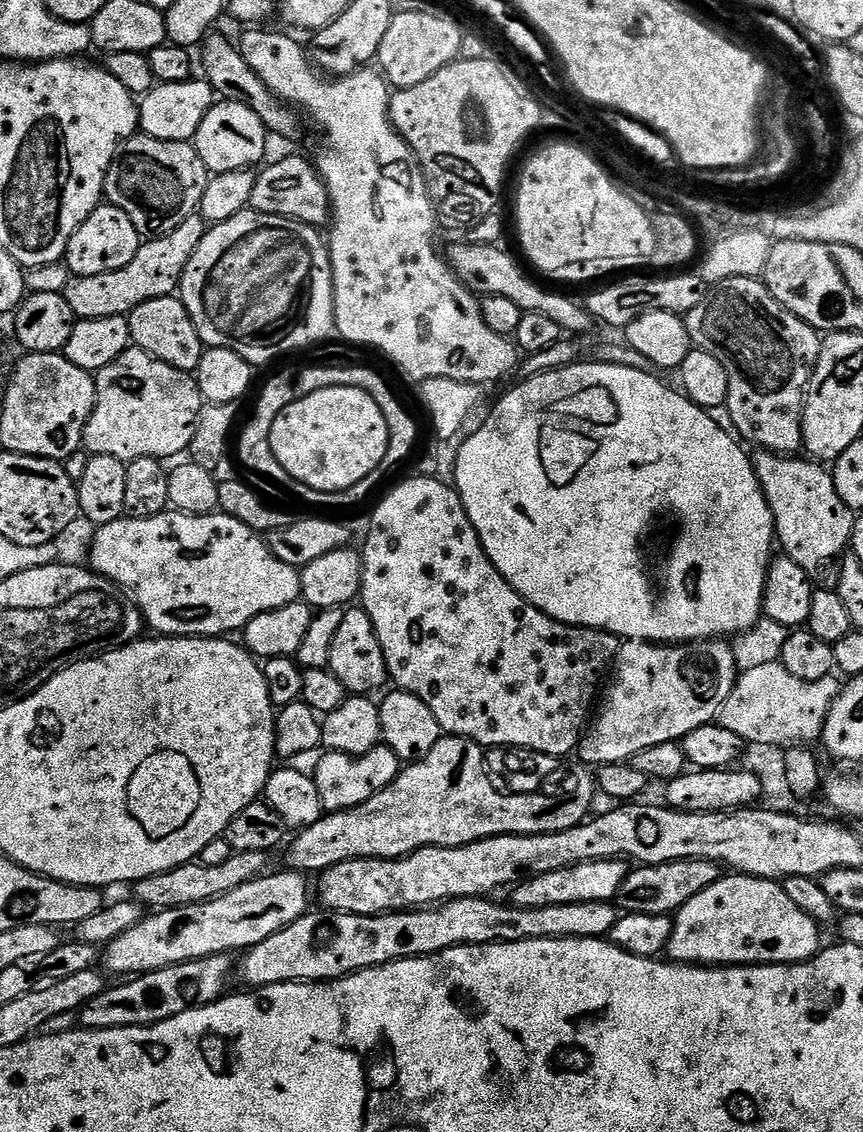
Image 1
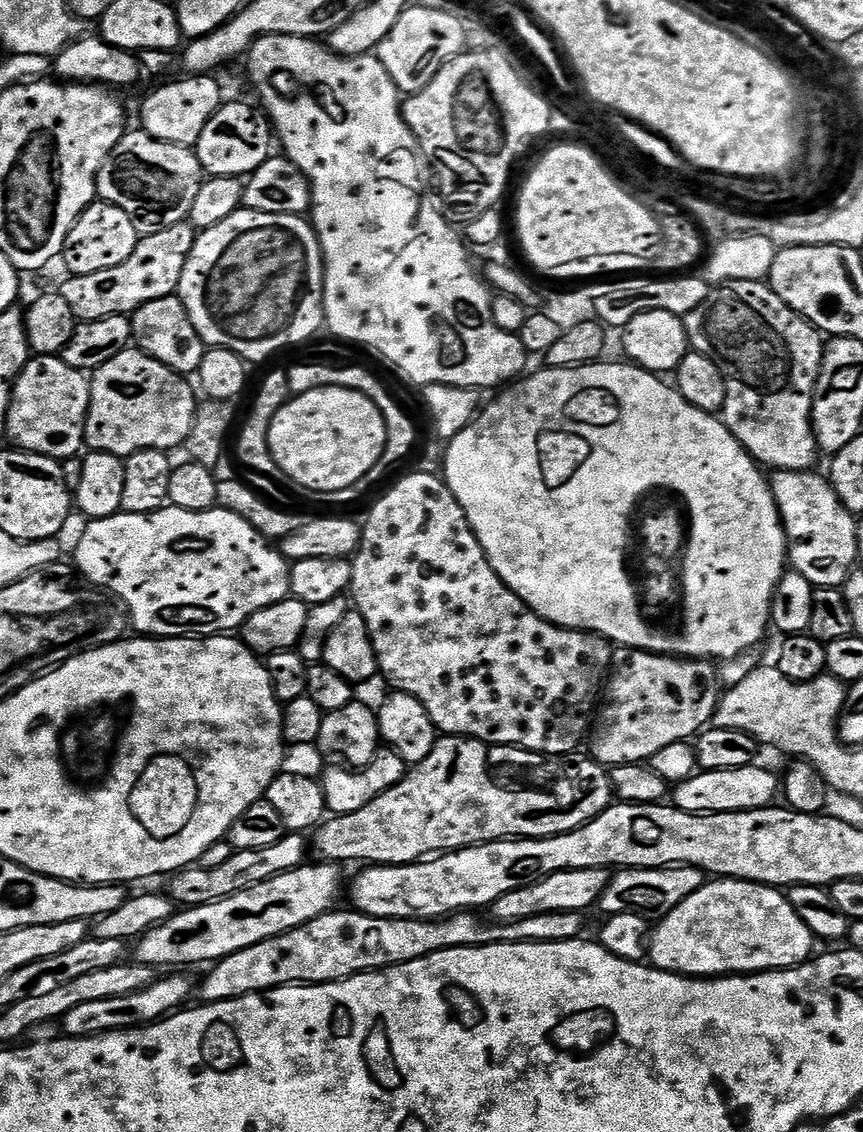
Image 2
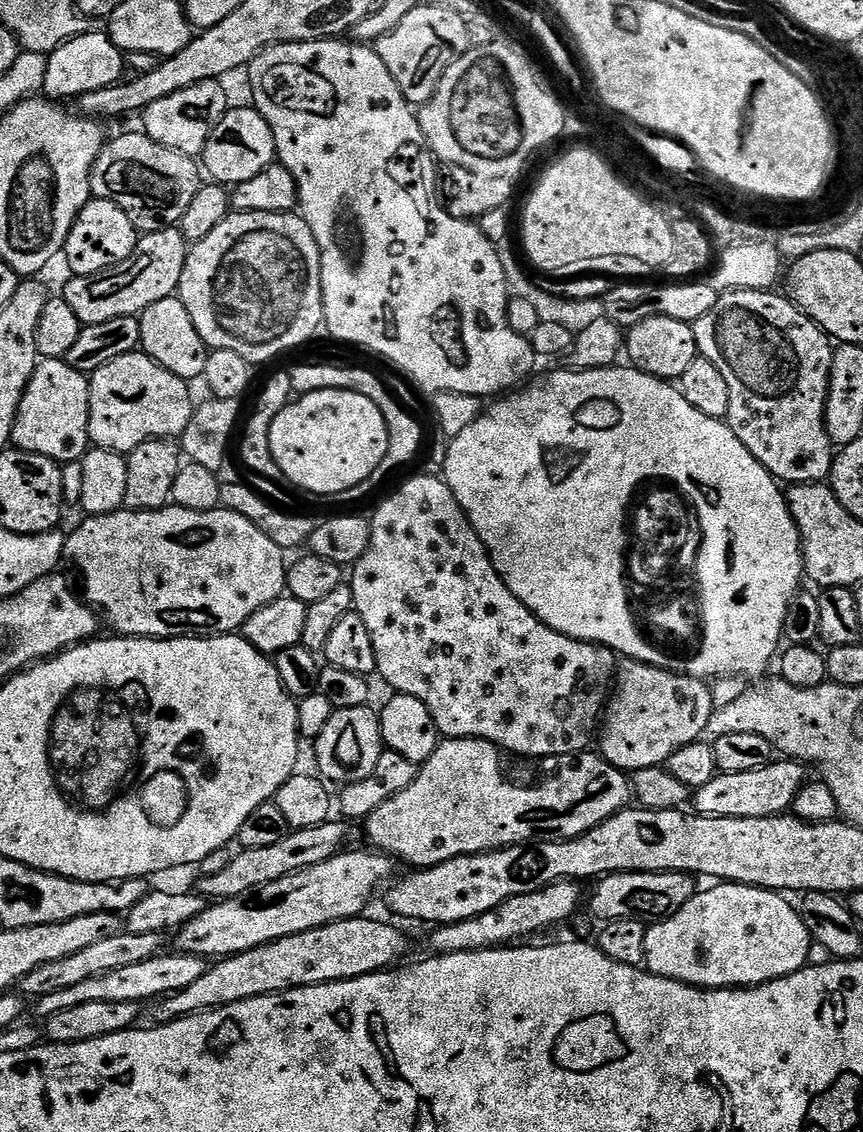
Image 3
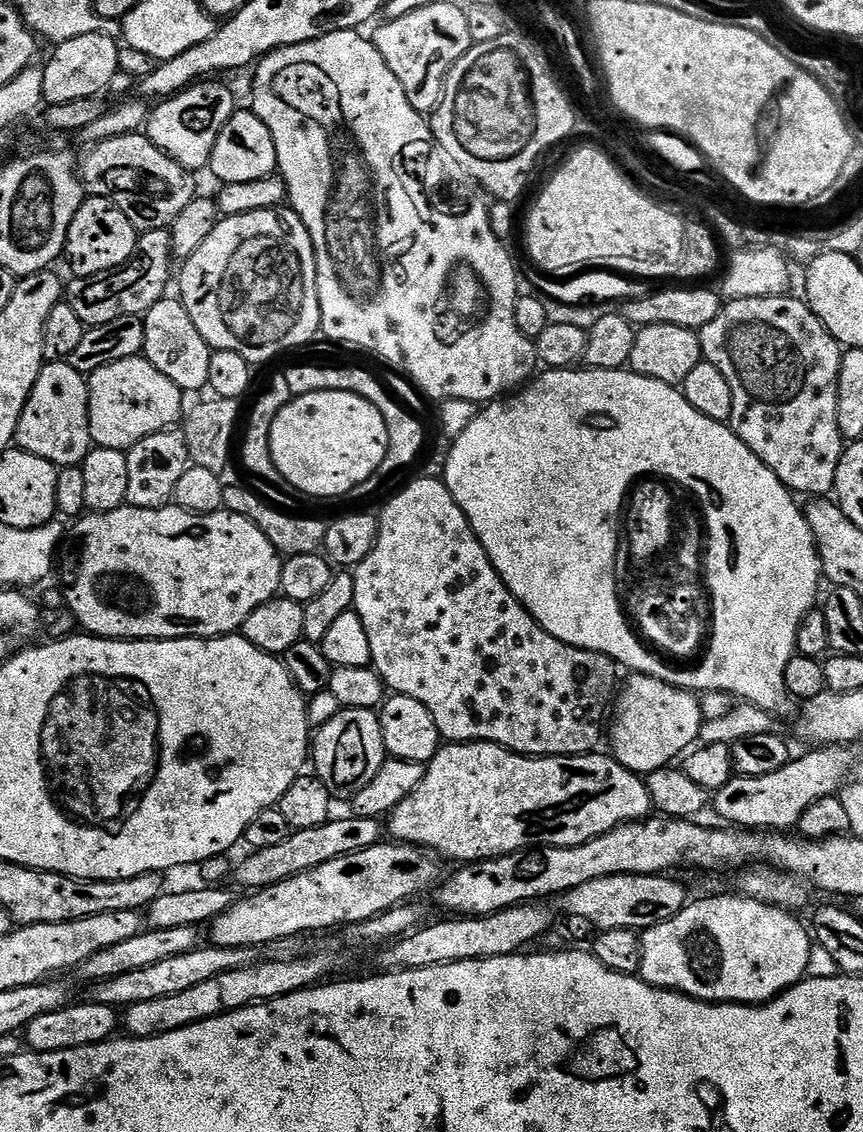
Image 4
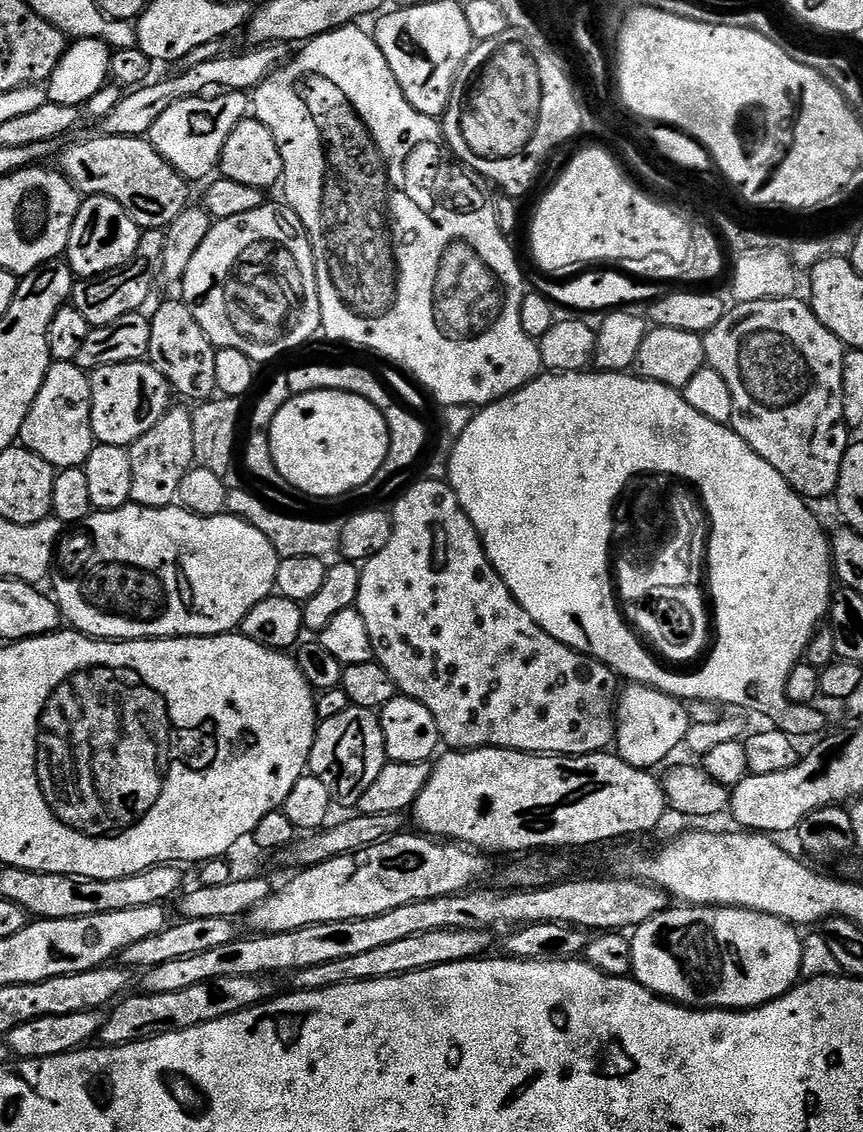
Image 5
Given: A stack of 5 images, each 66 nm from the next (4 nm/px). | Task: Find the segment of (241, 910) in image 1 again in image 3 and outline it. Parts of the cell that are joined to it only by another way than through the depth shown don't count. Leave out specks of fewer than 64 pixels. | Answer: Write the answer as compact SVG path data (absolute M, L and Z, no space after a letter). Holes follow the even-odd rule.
M345 850L318 866L278 878L278 882L270 882L258 890L247 892L245 896L209 903L198 918L190 918L190 922L175 933L175 951L190 956L227 958L278 938L361 915L368 899L375 894L376 887L384 883L387 885L393 879L393 857L375 850L367 851Z

